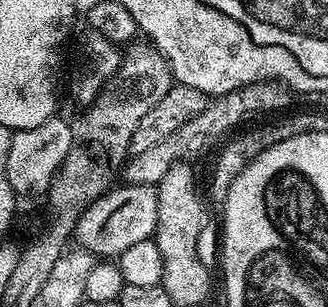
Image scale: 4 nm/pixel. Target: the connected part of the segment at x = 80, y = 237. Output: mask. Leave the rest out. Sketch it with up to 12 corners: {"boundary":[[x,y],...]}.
{"boundary":[[105,191],[74,226],[73,241],[116,258],[153,235],[157,191]]}

